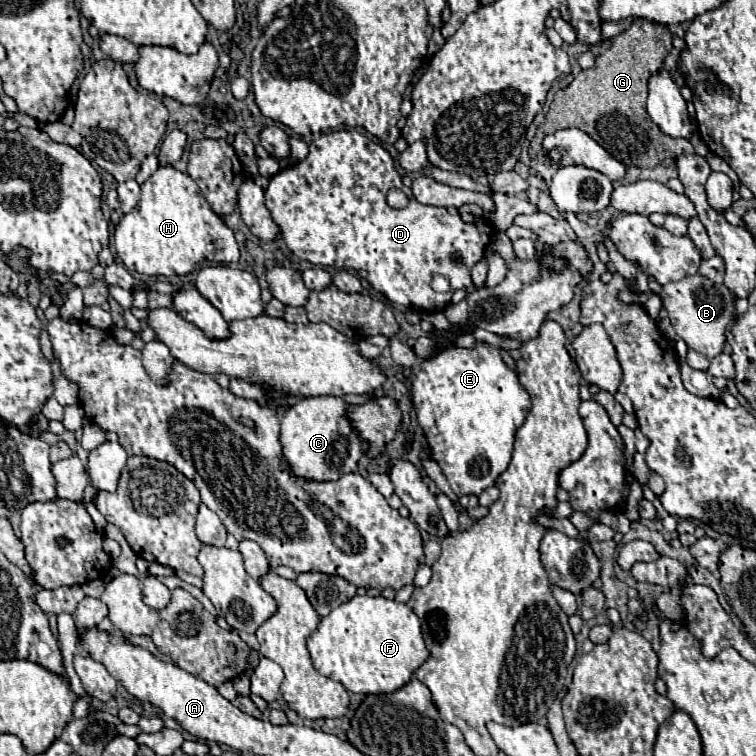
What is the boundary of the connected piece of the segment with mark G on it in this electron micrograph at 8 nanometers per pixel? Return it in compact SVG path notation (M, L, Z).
M635 19L627 31L611 39L611 47L599 55L591 69L581 71L569 87L555 93L555 99L549 105L543 125L539 125L531 147L539 149L543 137L549 133L577 127L587 131L599 145L605 145L605 149L609 149L609 153L613 153L619 161L625 161L625 165L655 167L665 157L695 153L687 139L665 137L665 133L649 121L645 109L647 79L663 67L663 61L671 49L671 31L667 25L653 25L645 19Z

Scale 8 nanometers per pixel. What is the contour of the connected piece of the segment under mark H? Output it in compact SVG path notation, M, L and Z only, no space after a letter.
M159 167L141 185L139 205L123 215L123 221L119 221L113 239L123 265L149 277L187 275L201 261L239 261L239 247L233 231L211 211L197 183L187 173L173 167Z

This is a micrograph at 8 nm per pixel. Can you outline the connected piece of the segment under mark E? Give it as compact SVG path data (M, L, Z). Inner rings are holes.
M477 343L473 349L441 349L439 353L421 363L419 371L411 379L411 393L417 421L431 447L431 457L439 463L453 493L457 493L459 497L481 495L487 487L495 485L497 477L507 469L511 461L515 433L523 425L531 409L529 393L519 385L515 371L511 371L503 363L499 349L487 343Z

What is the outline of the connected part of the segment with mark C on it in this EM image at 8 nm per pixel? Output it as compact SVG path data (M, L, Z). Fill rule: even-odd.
M309 397L281 413L279 441L291 475L307 481L335 481L357 471L357 461L363 455L363 441L353 431L345 411L347 403L341 397Z

